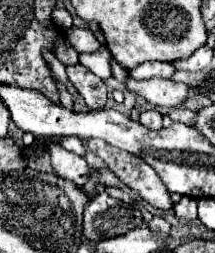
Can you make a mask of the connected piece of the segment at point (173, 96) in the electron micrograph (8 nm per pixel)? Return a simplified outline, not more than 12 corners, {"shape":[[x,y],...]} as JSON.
{"shape":[[160,76],[128,78],[138,90],[154,106],[182,106],[188,86]]}

